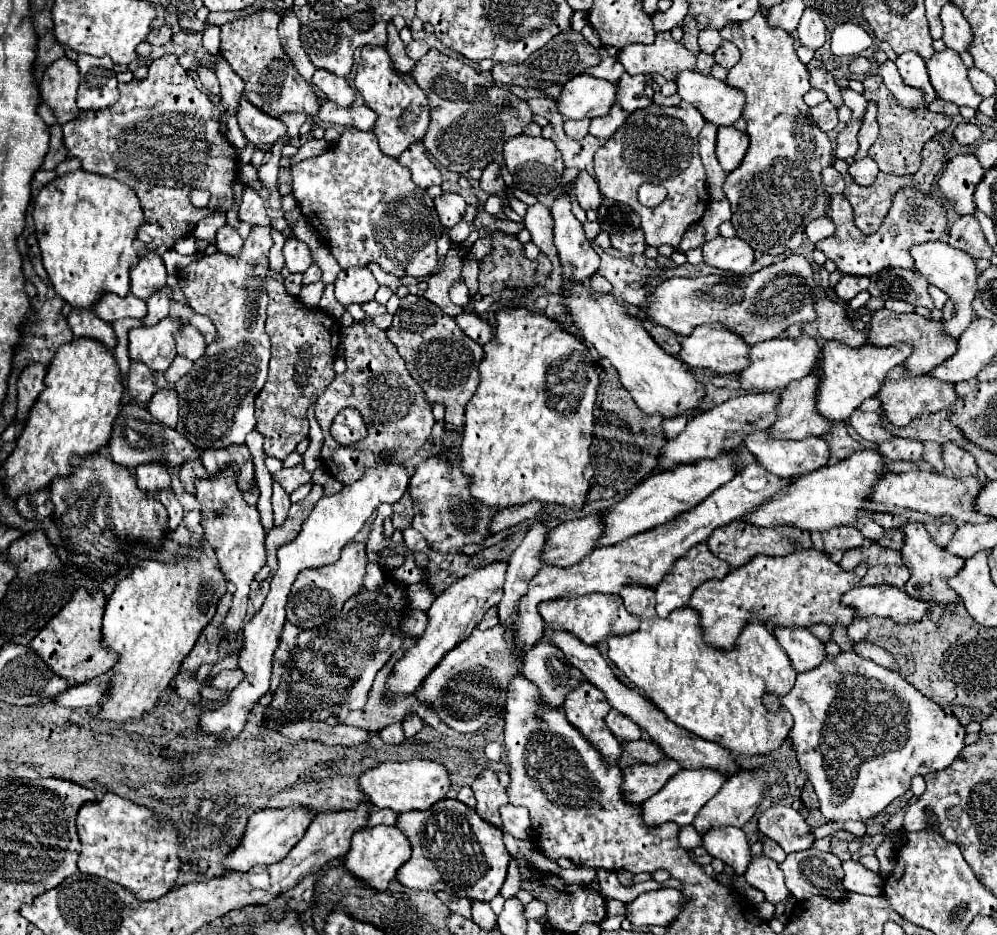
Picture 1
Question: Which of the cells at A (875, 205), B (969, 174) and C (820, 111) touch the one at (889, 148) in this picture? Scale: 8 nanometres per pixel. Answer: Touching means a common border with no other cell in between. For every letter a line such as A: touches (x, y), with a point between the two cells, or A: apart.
A: touches (887, 172)
B: apart
C: apart

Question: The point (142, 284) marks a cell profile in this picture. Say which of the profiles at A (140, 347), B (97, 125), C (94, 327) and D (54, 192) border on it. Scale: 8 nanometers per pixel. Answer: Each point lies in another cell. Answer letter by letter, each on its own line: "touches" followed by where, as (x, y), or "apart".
A: apart
B: touches (156, 252)
C: apart
D: touches (129, 273)

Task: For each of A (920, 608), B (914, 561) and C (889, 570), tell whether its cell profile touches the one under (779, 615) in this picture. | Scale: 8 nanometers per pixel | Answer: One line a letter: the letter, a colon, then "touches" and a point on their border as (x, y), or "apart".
A: touches (847, 604)
B: apart
C: touches (854, 567)

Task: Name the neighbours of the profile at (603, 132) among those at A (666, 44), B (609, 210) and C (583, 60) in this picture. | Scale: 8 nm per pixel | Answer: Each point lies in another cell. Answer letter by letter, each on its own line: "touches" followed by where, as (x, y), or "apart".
A: apart
B: apart
C: apart

